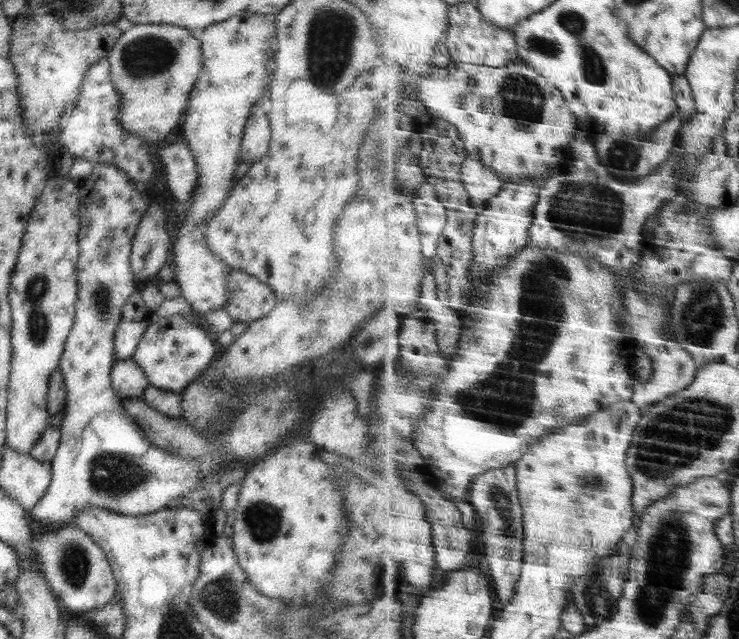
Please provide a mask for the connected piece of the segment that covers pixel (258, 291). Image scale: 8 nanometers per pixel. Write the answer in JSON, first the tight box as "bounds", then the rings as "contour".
{"bounds":[225,269,280,323],"contour":[[[231,269],[225,309],[235,321],[249,323],[261,319],[279,301],[280,296],[260,279],[241,270]]]}

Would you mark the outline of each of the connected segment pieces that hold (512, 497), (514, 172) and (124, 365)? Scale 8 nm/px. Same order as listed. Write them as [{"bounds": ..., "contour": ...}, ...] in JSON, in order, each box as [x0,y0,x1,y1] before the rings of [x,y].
[{"bounds":[470,463,525,606],"contour":[[[517,463],[504,469],[492,469],[481,474],[471,483],[470,502],[479,519],[478,528],[486,544],[484,559],[494,580],[494,587],[504,606],[512,603],[517,595],[525,567],[525,508],[519,493]]]},{"bounds":[420,59,580,182],"contour":[[[519,59],[505,67],[456,63],[449,60],[447,67],[436,67],[432,74],[420,82],[421,98],[430,117],[452,122],[461,132],[462,140],[474,160],[486,160],[486,164],[500,172],[501,179],[521,182],[530,178],[551,178],[568,173],[576,164],[574,139],[580,121],[570,108],[565,93],[550,78]]]},{"bounds":[110,358,150,399],"contour":[[[132,358],[116,360],[110,371],[110,380],[112,388],[122,399],[132,396],[141,398],[150,385],[146,373]]]}]

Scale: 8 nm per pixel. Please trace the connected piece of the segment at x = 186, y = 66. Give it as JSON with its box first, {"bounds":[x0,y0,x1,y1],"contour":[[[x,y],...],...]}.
{"bounds":[107,24,203,143],"contour":[[[139,24],[122,33],[107,52],[112,85],[121,94],[117,120],[130,134],[156,143],[166,138],[185,112],[203,64],[198,39],[176,24]]]}

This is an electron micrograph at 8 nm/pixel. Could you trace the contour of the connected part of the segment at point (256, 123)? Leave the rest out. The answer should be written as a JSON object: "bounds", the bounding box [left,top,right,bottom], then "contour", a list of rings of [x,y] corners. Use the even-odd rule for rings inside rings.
{"bounds":[241,105,271,162],"contour":[[[256,105],[246,121],[241,144],[241,162],[256,162],[268,154],[271,143],[269,116]]]}

